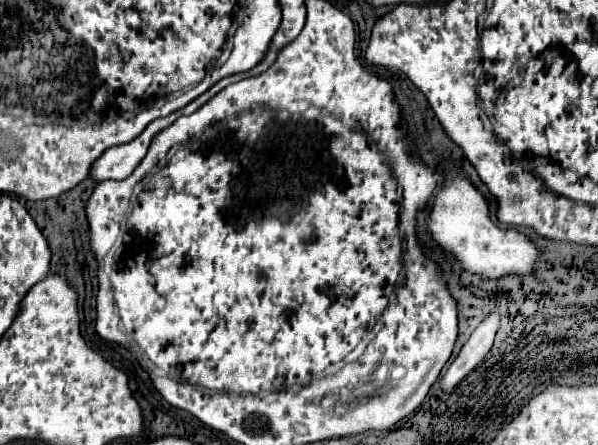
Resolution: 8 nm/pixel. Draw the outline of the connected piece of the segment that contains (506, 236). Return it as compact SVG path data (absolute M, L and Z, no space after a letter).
M452 163L446 165L446 183L444 189L436 195L428 231L432 239L444 251L452 253L466 271L478 273L484 279L496 279L508 273L530 275L540 257L540 249L526 235L512 229L500 229L490 221L488 201L464 175L460 175L460 169Z

